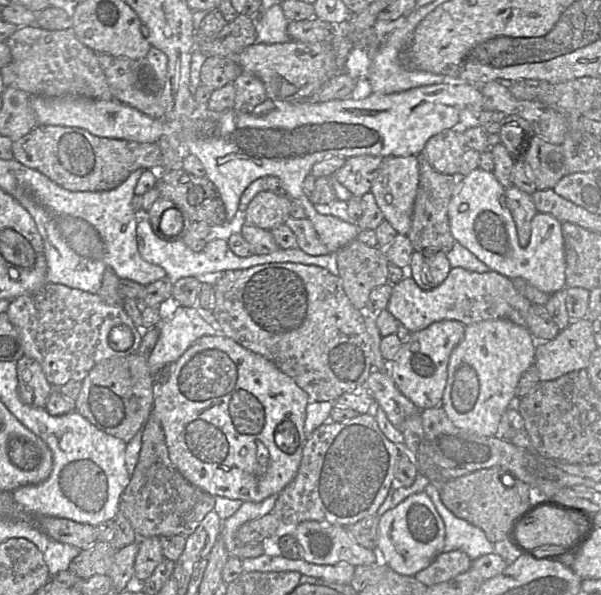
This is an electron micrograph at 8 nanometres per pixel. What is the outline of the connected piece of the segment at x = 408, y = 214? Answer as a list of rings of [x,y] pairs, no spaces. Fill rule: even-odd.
[[[385,156],[382,158],[370,192],[373,194],[384,219],[401,235],[407,235],[411,228],[418,184],[419,158],[417,156]]]

